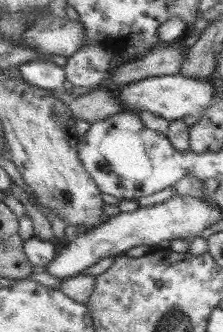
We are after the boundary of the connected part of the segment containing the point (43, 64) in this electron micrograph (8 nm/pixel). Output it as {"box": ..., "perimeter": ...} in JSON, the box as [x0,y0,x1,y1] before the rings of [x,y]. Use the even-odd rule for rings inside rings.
{"box":[21,59,69,90],"perimeter":[[[42,59],[21,64],[23,77],[32,84],[45,89],[63,90],[69,83],[66,68],[58,66],[55,61]]]}

